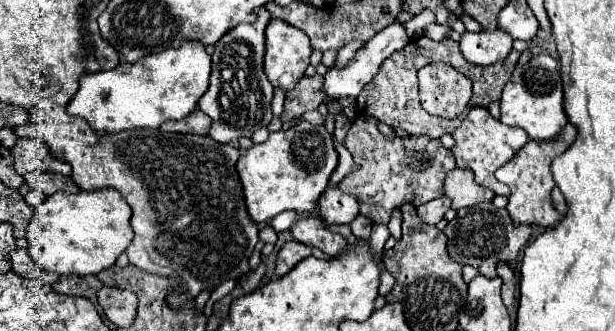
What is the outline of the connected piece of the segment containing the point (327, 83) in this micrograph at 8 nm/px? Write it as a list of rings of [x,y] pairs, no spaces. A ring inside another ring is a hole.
[[[394,21],[392,25],[388,25],[386,29],[382,29],[378,35],[374,35],[370,39],[370,43],[366,43],[362,49],[356,51],[354,59],[348,63],[348,67],[344,69],[330,69],[326,75],[324,75],[324,91],[330,95],[330,97],[358,97],[358,93],[362,91],[362,87],[378,73],[378,67],[382,65],[382,61],[386,57],[390,57],[394,51],[400,51],[406,43],[410,41],[406,29],[404,29],[404,23],[400,21]]]

